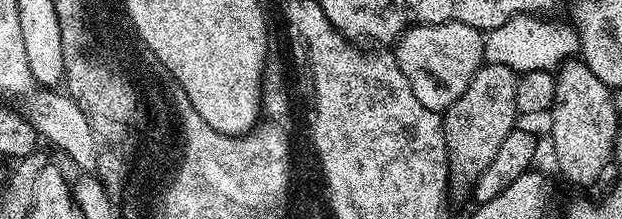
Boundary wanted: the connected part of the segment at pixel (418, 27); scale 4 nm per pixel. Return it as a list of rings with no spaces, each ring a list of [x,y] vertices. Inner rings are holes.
[[[444,22],[443,24],[415,24],[397,37],[392,55],[399,70],[408,78],[408,86],[420,98],[420,103],[428,110],[439,114],[468,90],[468,82],[476,70],[484,63],[485,42],[481,28],[464,26],[464,22]]]

